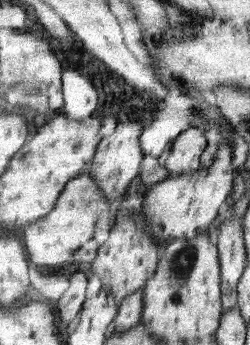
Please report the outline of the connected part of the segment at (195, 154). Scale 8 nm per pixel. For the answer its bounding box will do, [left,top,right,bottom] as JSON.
[166,126,207,177]

